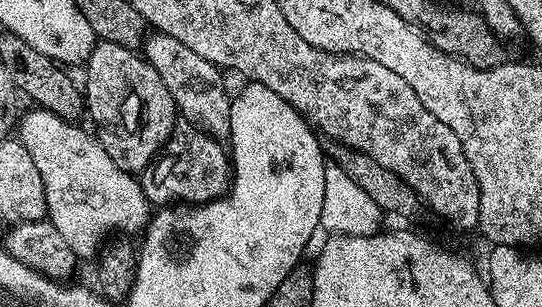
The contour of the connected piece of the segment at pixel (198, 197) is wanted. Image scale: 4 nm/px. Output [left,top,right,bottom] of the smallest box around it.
[138,131,233,207]

